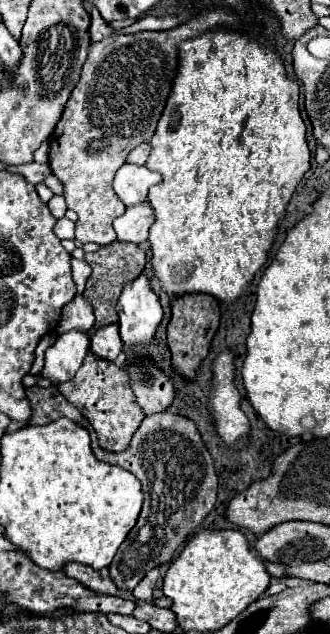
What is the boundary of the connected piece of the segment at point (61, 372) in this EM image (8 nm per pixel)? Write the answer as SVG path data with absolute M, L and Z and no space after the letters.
M72 329L70 333L62 333L56 343L52 347L48 347L46 351L46 359L44 359L44 369L42 369L42 377L48 377L52 383L62 383L74 377L74 373L80 369L80 365L84 363L86 353L90 351L90 333L80 331L80 329Z

